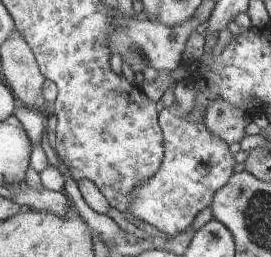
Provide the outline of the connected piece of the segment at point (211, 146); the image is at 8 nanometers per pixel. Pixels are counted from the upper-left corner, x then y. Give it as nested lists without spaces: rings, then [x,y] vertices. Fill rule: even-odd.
[[[187,78],[177,82],[175,89],[175,101],[177,103],[171,105],[171,107],[165,107],[158,114],[158,123],[163,133],[163,161],[161,161],[161,166],[151,179],[147,179],[145,183],[137,185],[131,191],[131,203],[129,203],[127,211],[136,219],[171,236],[185,232],[193,224],[195,217],[200,215],[205,207],[211,206],[213,197],[221,187],[227,185],[229,179],[234,175],[237,165],[233,153],[229,150],[230,145],[223,139],[219,139],[217,135],[209,133],[203,120],[191,123],[191,121],[185,119],[185,113],[189,113],[189,110],[195,105],[195,97],[197,97],[197,91],[193,87],[193,82],[190,82]]]

